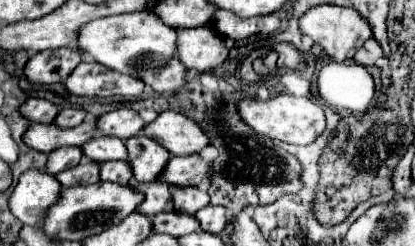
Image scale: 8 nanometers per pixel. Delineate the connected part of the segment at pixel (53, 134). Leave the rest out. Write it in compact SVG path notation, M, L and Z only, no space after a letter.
M88 119L72 129L32 123L26 129L26 133L22 135L22 139L30 149L40 151L40 153L50 153L60 147L80 147L82 143L86 143L94 137L94 131L96 131L96 125L94 125L94 121L88 121Z

